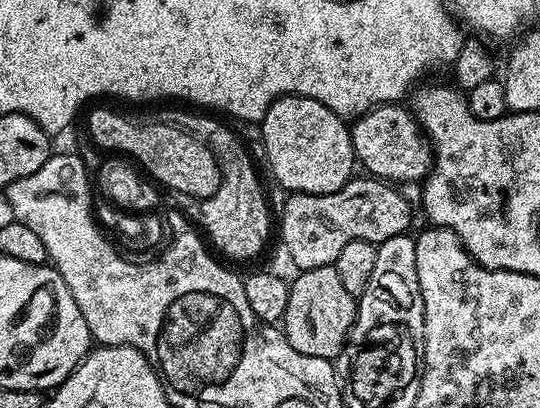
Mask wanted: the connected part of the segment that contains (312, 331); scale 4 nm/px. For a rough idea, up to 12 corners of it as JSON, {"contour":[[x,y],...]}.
{"contour":[[335,265],[291,279],[282,329],[305,356],[335,360],[357,295]]}

